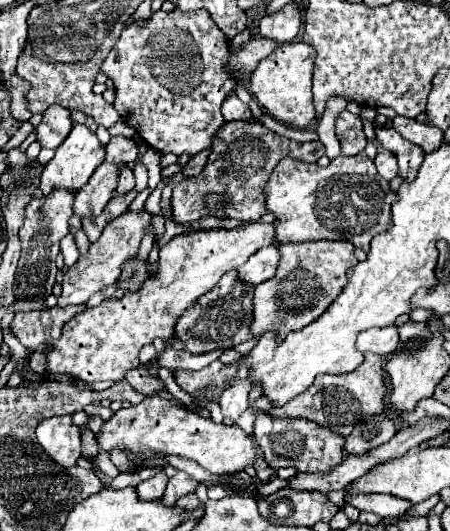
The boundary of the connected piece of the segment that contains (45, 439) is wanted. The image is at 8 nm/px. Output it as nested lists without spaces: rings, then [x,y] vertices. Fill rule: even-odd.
[[[72,415],[48,417],[36,427],[38,443],[62,467],[74,467],[82,455],[80,429],[72,423]]]

